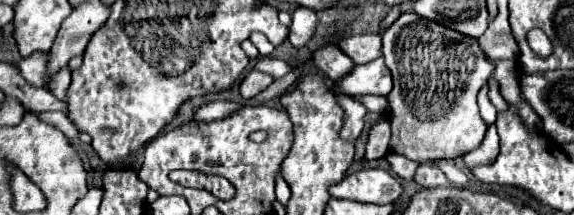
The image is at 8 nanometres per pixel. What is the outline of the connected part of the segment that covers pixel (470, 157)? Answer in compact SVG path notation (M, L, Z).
M496 125L488 127L486 139L480 143L478 149L472 149L472 151L460 155L460 159L466 165L466 169L472 169L474 165L488 165L496 157L498 157L498 133L496 133Z

